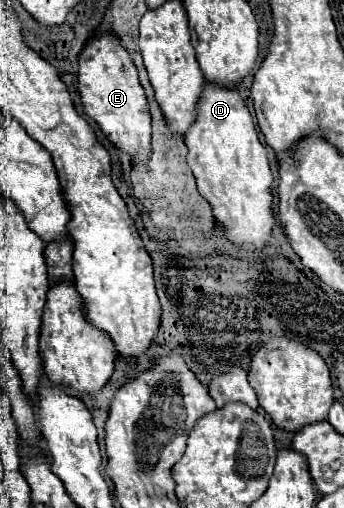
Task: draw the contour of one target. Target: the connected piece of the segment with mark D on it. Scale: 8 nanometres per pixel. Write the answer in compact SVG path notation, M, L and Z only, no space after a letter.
M207 82L195 110L197 118L185 134L185 144L189 148L187 164L197 178L199 194L207 198L215 220L225 226L231 242L257 250L269 242L275 218L271 210L273 176L253 116L237 90L219 90L219 86L207 86Z

